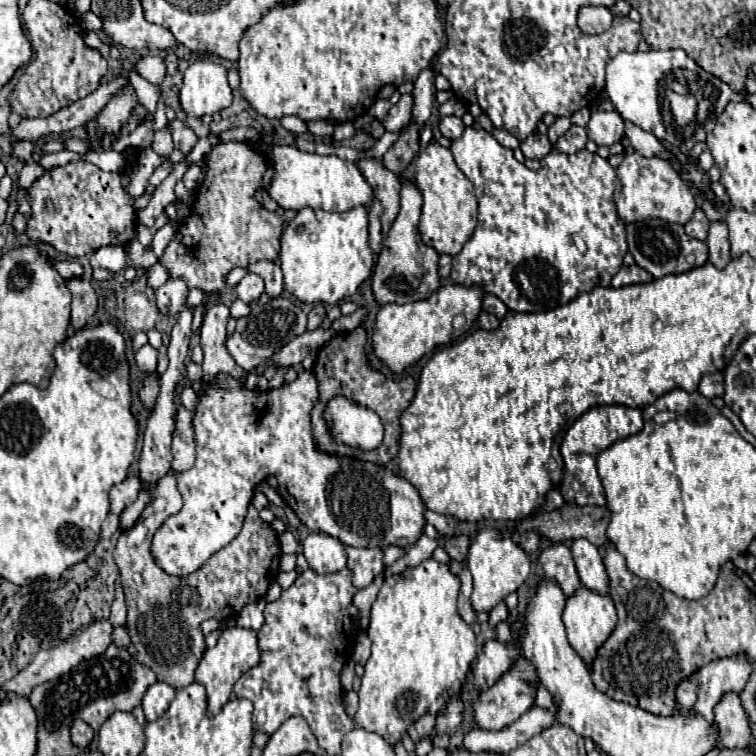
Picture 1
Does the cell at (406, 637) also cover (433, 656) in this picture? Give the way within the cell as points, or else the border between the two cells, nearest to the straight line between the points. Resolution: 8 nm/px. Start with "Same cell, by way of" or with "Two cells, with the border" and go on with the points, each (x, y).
Same cell, by way of (421, 646)

